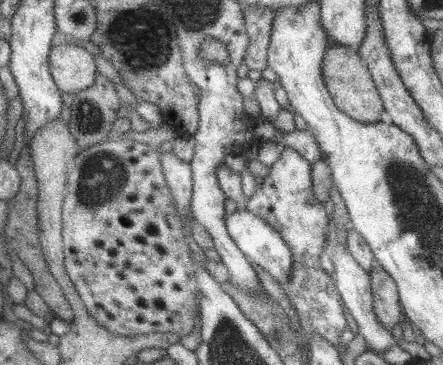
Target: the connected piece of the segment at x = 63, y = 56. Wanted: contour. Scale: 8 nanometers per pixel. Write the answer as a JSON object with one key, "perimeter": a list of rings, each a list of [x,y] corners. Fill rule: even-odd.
{"perimeter":[[[52,44],[49,72],[56,89],[75,94],[89,88],[95,80],[94,56],[74,44]]]}

